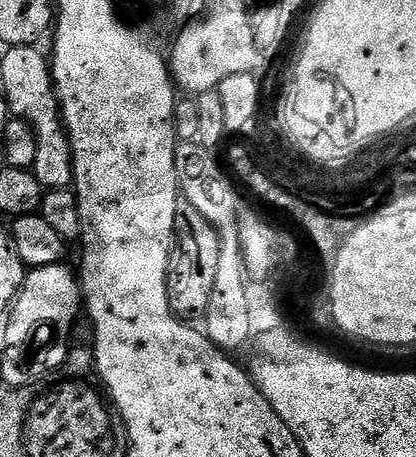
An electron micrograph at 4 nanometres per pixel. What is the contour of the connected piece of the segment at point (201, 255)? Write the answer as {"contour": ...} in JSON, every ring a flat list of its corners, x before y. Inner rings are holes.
{"contour":[[180,199,175,214,175,238,171,257,167,259,167,297,171,311,184,322,199,322,204,319,213,300,213,290,217,287,215,280,219,276,219,239,220,233,215,232,211,224,193,210,190,202]]}

